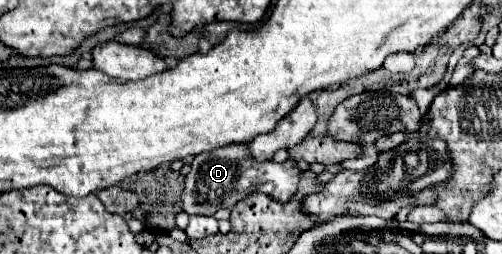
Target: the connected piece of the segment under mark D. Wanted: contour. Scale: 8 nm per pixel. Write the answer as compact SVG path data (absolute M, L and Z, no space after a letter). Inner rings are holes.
M246 143L226 145L200 153L192 159L192 171L186 175L186 189L182 193L182 205L188 215L214 215L220 207L232 207L236 201L244 201L252 193L264 193L278 203L290 201L298 191L300 169L296 161L284 163L256 161L248 155Z

